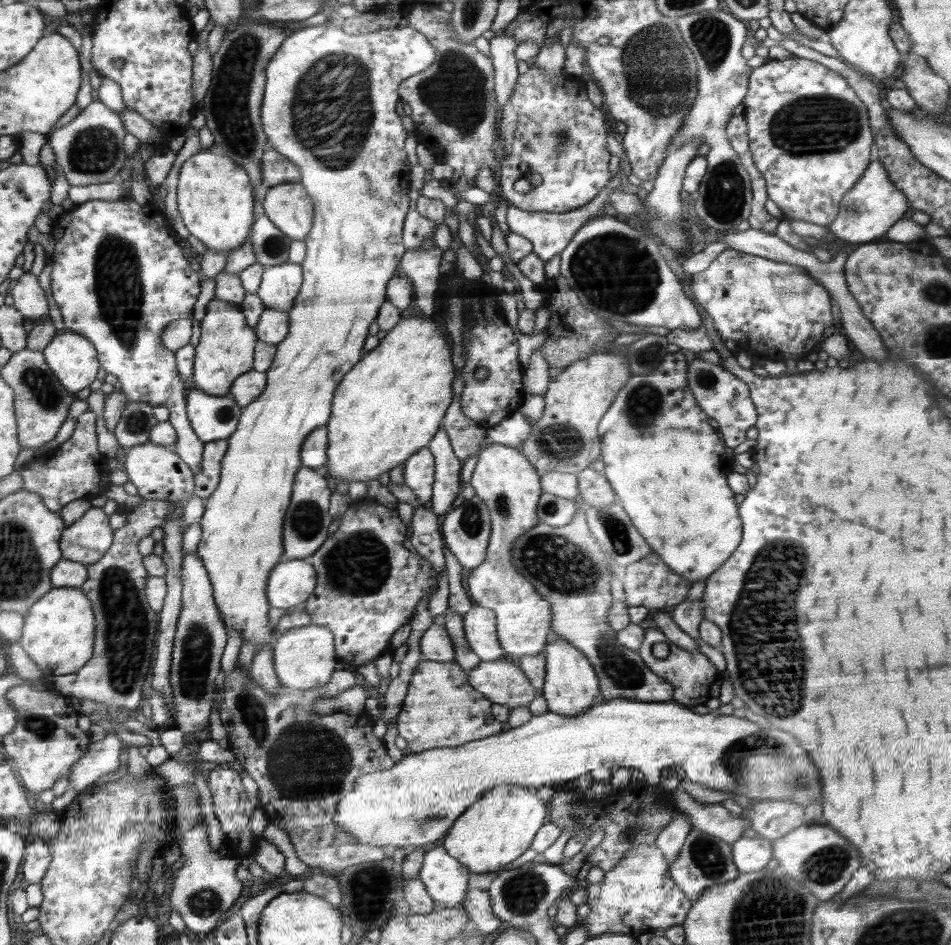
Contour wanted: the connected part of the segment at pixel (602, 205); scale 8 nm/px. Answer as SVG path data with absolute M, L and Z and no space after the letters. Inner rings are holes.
M619 174L614 175L614 178L609 182L609 186L597 196L597 200L594 200L593 203L586 204L582 208L578 207L574 211L563 214L528 212L525 209L509 205L506 215L508 228L511 230L511 234L520 234L520 236L530 240L533 244L533 251L538 255L538 258L546 262L553 256L556 256L556 254L564 251L573 240L574 235L579 231L579 228L585 226L591 218L598 218L600 215L604 216L604 212L608 208L608 196L611 196L611 192L615 188L620 188L620 186L622 186L622 180L619 178Z

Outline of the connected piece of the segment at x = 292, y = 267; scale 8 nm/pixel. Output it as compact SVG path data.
M286 263L263 270L257 295L266 308L289 313L294 307L304 279L301 264Z

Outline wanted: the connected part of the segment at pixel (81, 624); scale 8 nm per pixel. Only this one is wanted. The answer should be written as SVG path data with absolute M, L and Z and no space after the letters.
M52 588L29 609L19 644L46 676L64 676L81 670L90 660L94 646L94 612L80 588Z

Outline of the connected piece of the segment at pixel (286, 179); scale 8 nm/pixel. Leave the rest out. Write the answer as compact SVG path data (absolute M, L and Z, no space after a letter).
M268 149L263 155L263 181L268 187L284 183L299 183L301 172L299 168L282 153Z

